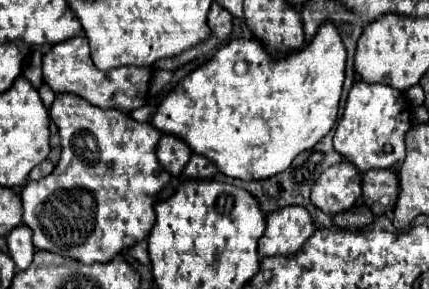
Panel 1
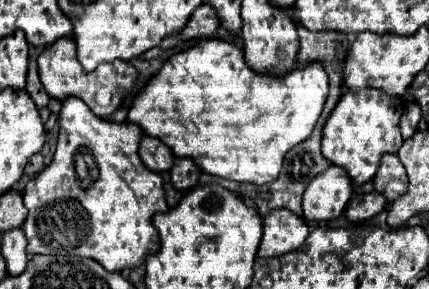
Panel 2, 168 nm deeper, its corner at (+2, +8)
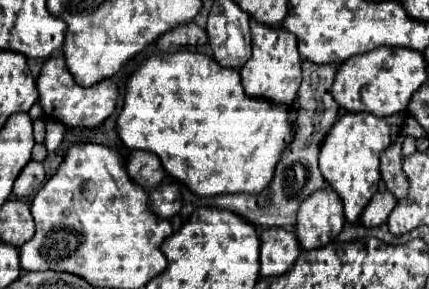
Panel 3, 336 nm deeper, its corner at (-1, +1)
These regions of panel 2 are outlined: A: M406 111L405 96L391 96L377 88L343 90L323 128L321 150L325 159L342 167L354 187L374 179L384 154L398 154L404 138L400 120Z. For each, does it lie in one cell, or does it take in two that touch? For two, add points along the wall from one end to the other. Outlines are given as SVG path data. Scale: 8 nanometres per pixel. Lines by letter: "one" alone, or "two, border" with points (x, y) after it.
A: one

